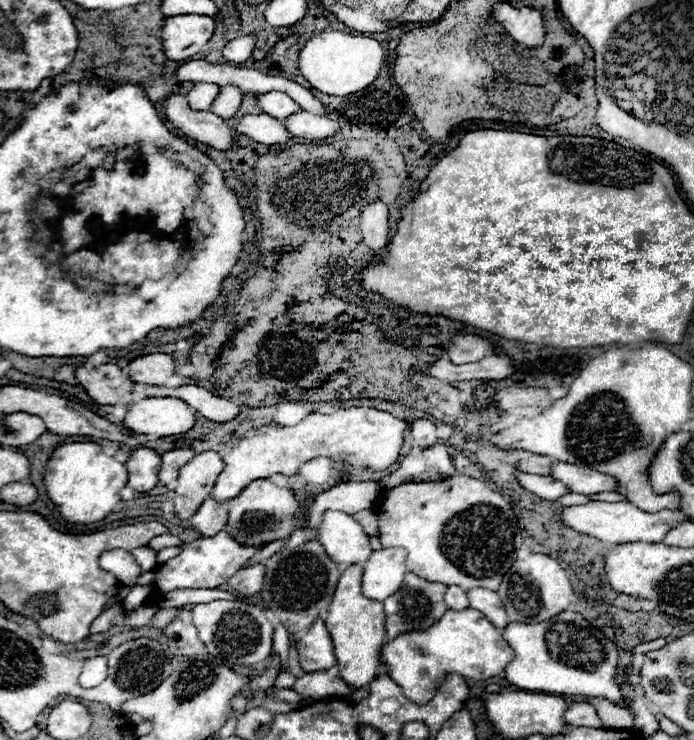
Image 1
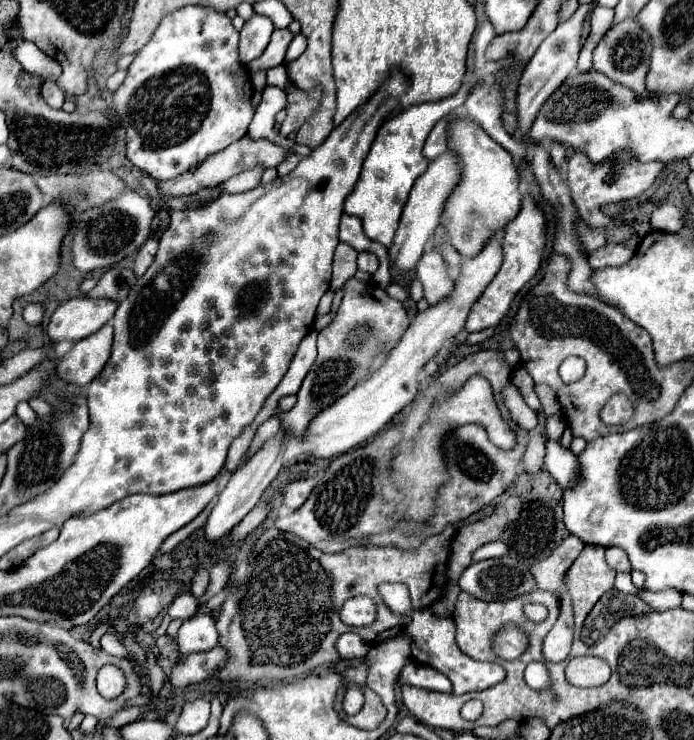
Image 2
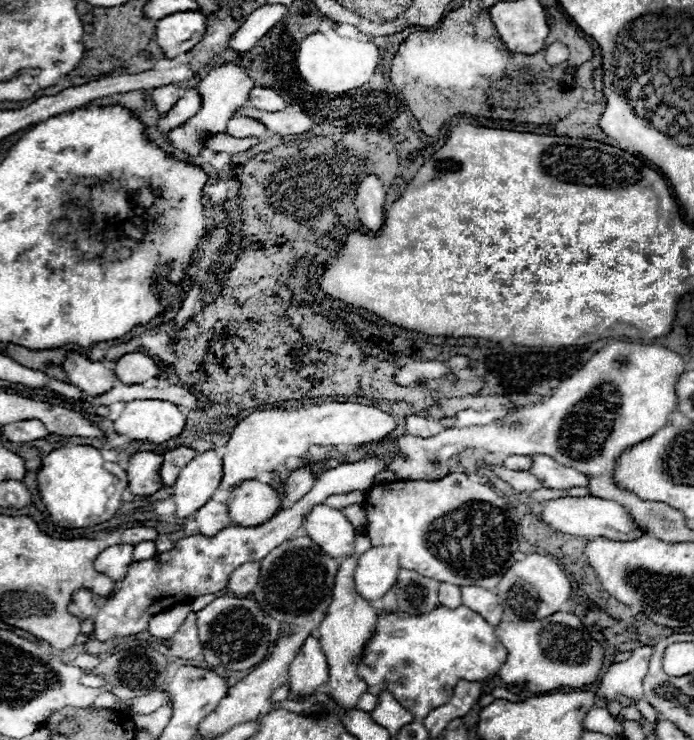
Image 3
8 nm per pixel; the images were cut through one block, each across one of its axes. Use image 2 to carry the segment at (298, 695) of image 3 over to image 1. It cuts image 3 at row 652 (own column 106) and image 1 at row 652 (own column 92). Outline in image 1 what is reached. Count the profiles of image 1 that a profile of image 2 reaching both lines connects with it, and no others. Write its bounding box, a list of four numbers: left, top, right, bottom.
[298,620,336,674]

